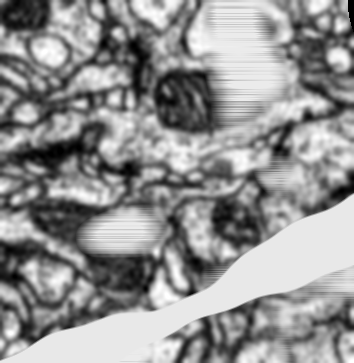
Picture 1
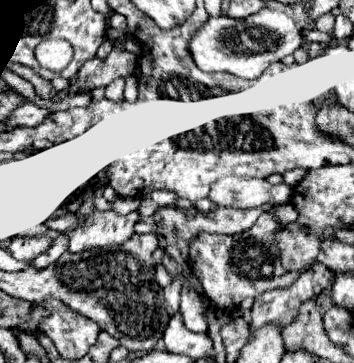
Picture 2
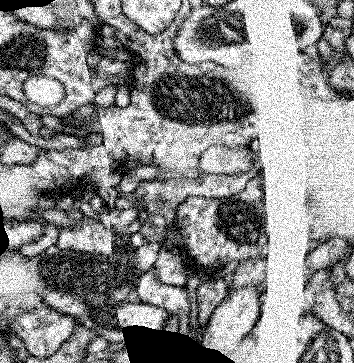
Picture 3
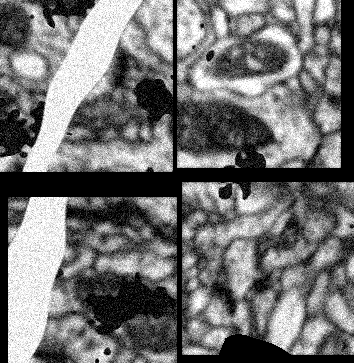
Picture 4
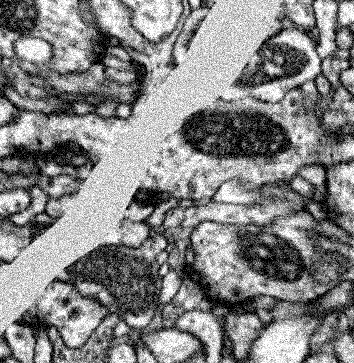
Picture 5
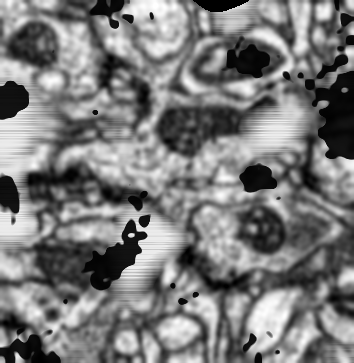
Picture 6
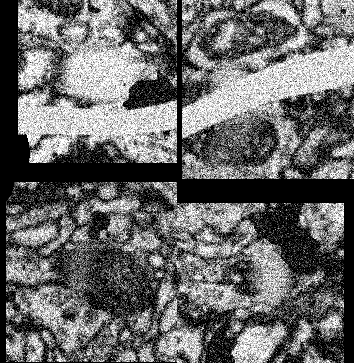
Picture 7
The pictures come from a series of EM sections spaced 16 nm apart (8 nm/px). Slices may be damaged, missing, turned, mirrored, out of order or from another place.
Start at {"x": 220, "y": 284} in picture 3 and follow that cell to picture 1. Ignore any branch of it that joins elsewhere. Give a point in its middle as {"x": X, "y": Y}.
{"x": 235, "y": 322}

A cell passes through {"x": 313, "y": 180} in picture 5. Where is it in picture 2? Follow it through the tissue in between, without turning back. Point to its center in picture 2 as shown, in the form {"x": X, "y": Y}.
{"x": 293, "y": 177}

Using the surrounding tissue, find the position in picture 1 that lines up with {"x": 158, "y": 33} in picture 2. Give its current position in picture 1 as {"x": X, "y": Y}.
{"x": 155, "y": 39}

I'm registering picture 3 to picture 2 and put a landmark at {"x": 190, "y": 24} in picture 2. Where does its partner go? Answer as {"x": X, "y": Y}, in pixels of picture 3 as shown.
{"x": 177, "y": 23}

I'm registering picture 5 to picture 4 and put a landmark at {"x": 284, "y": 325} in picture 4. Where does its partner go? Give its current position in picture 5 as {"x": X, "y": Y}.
{"x": 275, "y": 355}

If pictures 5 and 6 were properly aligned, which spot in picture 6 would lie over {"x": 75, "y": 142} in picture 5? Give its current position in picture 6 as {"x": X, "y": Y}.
{"x": 85, "y": 167}

